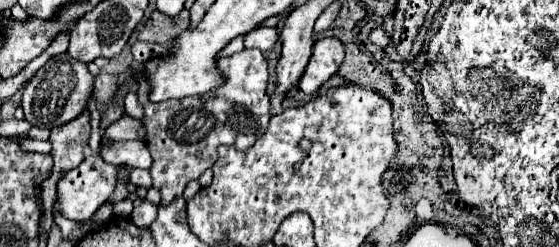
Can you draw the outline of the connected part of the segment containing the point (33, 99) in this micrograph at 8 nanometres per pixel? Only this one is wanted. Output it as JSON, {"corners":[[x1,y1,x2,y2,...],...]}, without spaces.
{"corners":[[61,53,61,55,53,57,53,59,49,59,37,71,37,75,29,81,29,85,27,85,25,93,23,93,23,99,21,99,25,119,31,125,43,127,43,129,61,127,61,125,73,121,77,115,81,115,85,111,91,89,93,89,93,75,87,71,87,65,77,63,67,53]]}

